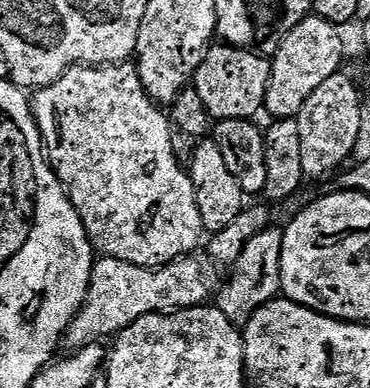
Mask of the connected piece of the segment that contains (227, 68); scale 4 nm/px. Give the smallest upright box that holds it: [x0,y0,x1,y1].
[193,43,271,119]

